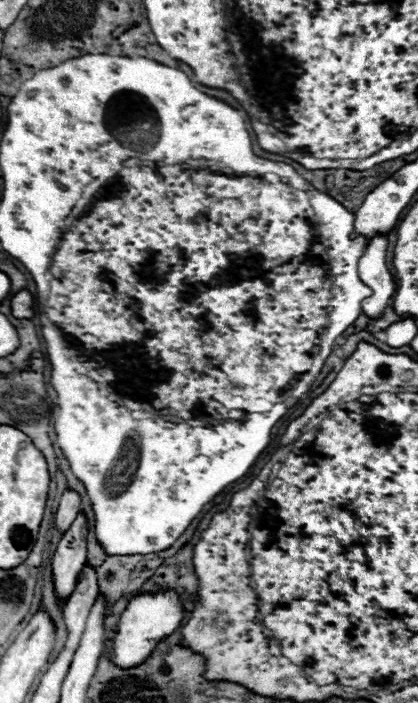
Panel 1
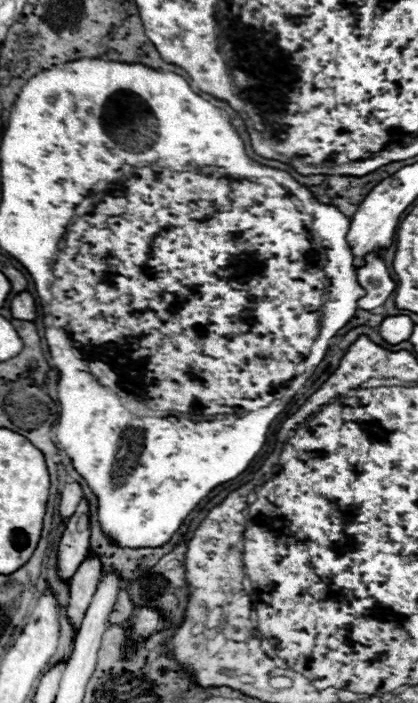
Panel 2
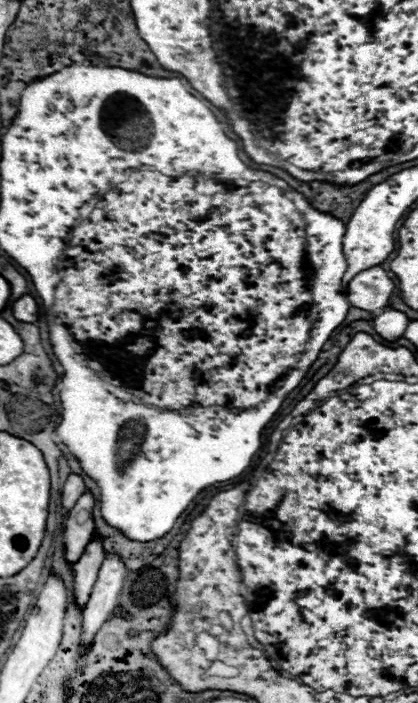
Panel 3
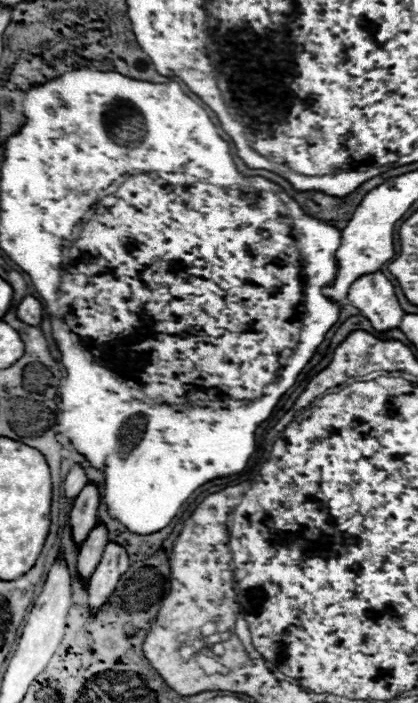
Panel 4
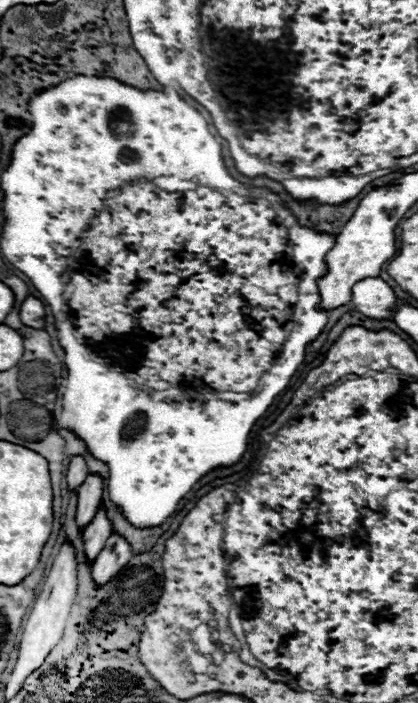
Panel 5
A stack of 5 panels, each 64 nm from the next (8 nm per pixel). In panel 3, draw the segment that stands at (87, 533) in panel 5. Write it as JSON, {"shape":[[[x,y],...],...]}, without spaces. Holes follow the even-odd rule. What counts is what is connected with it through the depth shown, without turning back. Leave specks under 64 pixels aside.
{"shape":[[[94,538],[86,546],[86,552],[82,554],[82,558],[74,564],[74,598],[78,608],[84,608],[88,602],[88,596],[92,594],[102,560],[104,560],[102,544],[98,538]]]}

